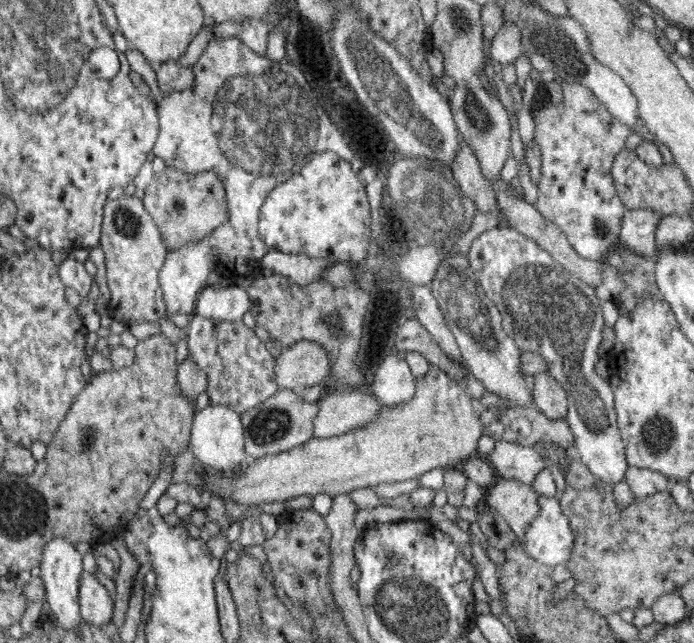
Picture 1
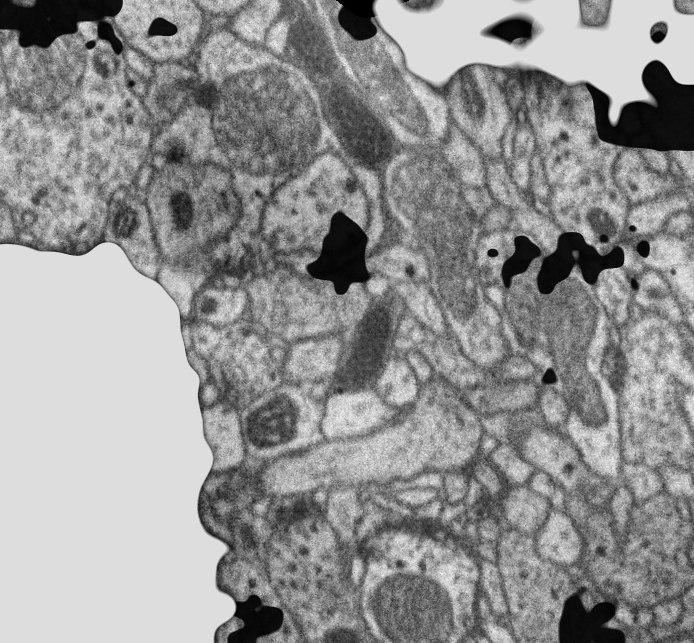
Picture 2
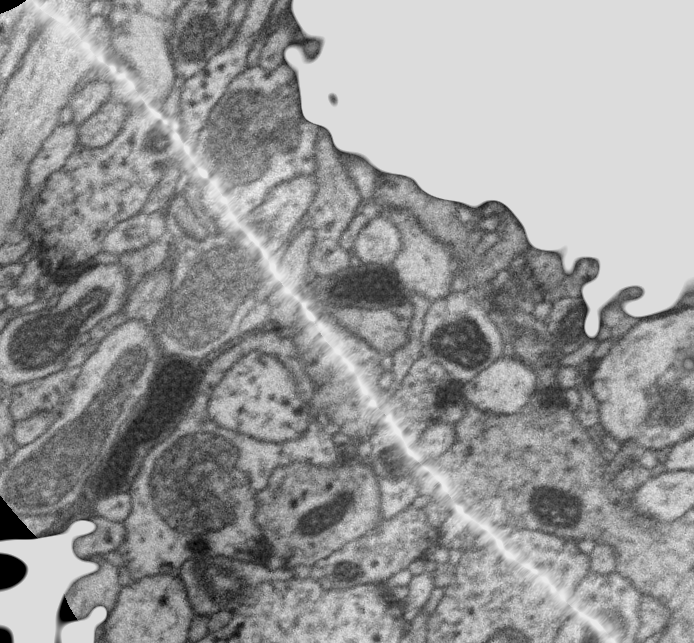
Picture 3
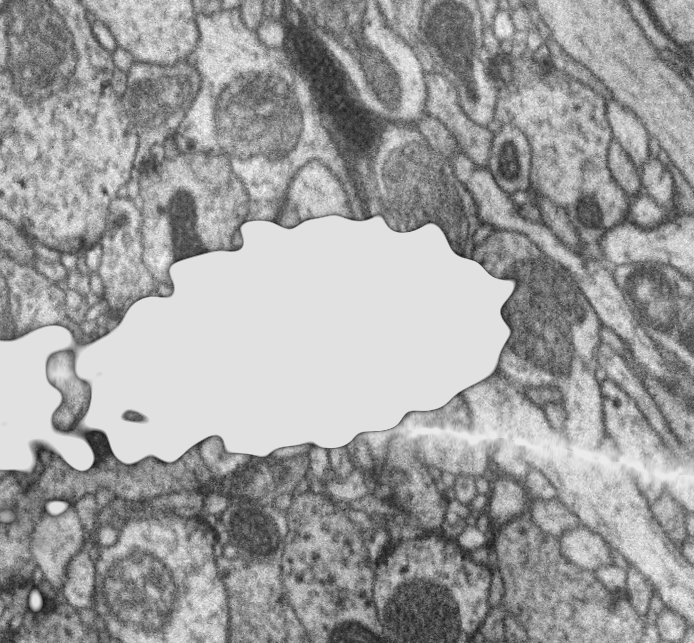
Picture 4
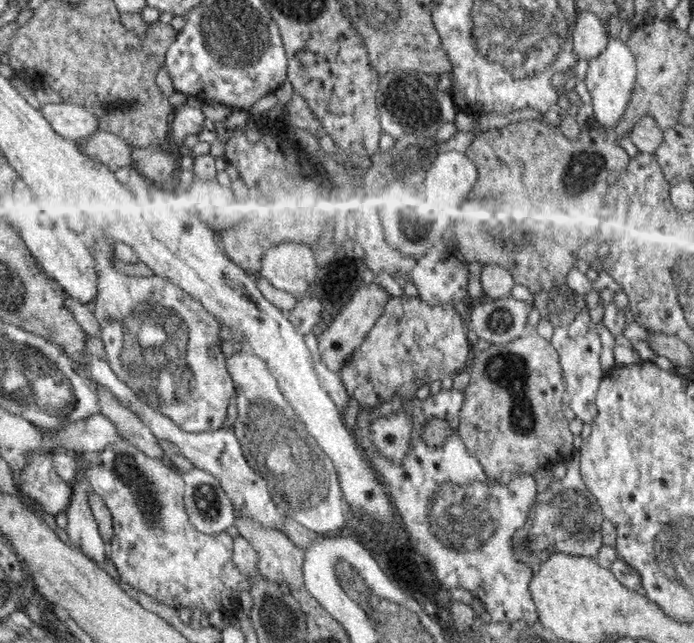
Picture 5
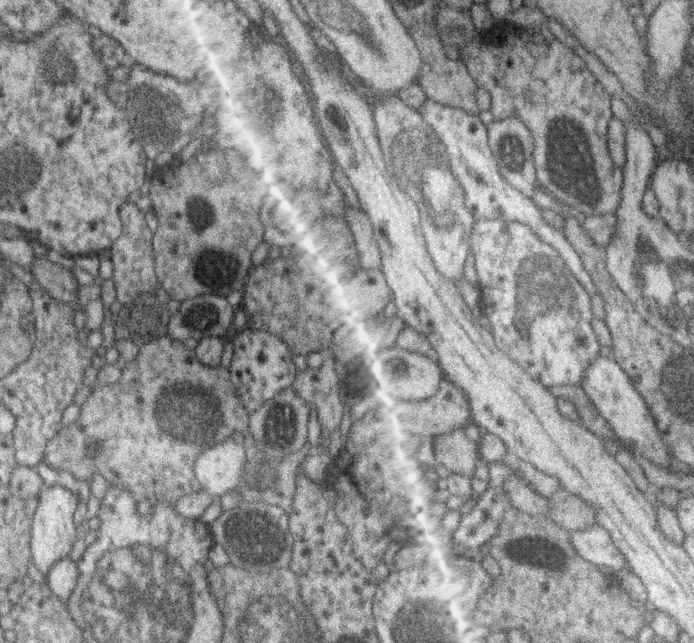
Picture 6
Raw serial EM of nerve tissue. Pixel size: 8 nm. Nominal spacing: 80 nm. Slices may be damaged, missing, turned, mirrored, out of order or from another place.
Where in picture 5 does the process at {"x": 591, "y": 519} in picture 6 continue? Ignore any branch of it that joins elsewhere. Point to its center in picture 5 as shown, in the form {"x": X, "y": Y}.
{"x": 113, "y": 152}

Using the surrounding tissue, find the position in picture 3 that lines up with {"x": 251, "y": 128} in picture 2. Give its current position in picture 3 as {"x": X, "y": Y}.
{"x": 213, "y": 493}

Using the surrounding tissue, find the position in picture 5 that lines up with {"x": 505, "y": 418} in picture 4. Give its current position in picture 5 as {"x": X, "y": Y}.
{"x": 181, "y": 247}

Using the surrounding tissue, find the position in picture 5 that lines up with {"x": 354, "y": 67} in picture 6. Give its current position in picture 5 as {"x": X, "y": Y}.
{"x": 373, "y": 567}

